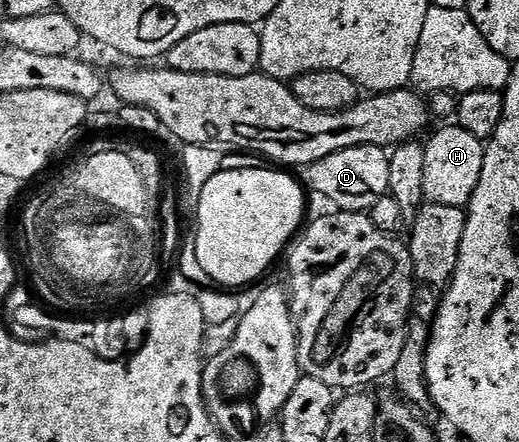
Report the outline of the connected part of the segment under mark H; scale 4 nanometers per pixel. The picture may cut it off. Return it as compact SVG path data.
M449 123L445 129L438 130L424 145L425 198L431 203L442 203L446 207L464 209L478 187L478 179L482 179L485 148L485 142L474 139L474 135L470 135L470 131L466 131L461 125Z

